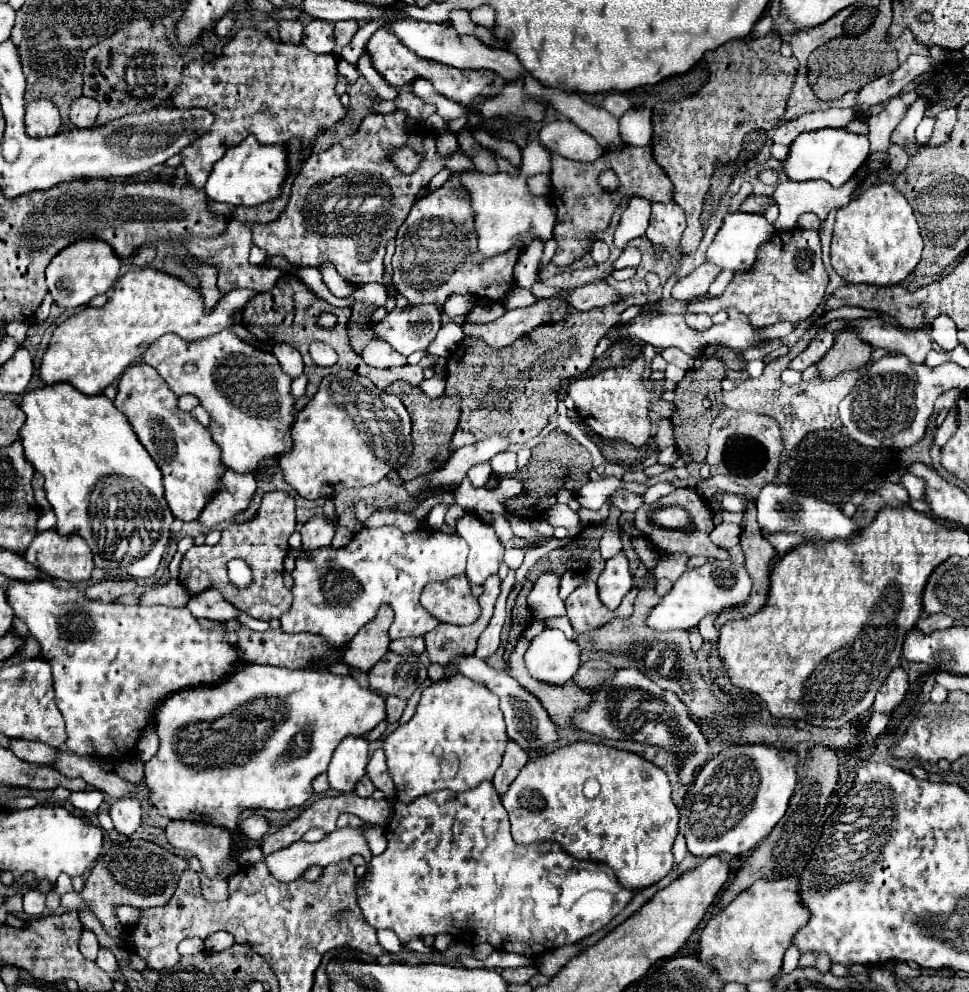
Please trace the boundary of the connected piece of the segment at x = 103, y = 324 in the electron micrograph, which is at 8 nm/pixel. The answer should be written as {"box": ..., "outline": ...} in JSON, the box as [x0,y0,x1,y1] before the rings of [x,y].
{"box":[39,269,259,395],"outline":[[[135,269],[135,271],[129,271],[129,273],[125,273],[125,275],[121,275],[117,279],[117,283],[113,287],[113,293],[109,295],[109,301],[101,309],[87,307],[79,315],[69,317],[65,323],[61,323],[53,331],[49,347],[47,347],[47,351],[45,351],[43,359],[41,359],[39,379],[43,381],[43,385],[55,385],[55,383],[67,383],[69,381],[69,385],[73,385],[75,389],[79,389],[85,395],[103,393],[105,387],[109,387],[113,381],[117,381],[123,375],[123,371],[129,365],[133,365],[145,353],[145,347],[149,347],[155,339],[159,339],[165,333],[175,333],[181,339],[191,343],[191,341],[201,341],[201,339],[205,339],[205,337],[209,337],[213,333],[219,333],[223,329],[231,329],[243,341],[259,345],[259,341],[255,341],[251,337],[251,333],[243,325],[233,323],[233,315],[237,311],[241,311],[243,305],[253,295],[255,295],[255,291],[251,291],[251,289],[247,289],[247,291],[245,289],[229,291],[227,295],[221,297],[219,305],[211,313],[205,313],[201,293],[197,289],[185,285],[177,277],[171,277],[171,275],[167,275],[163,271],[155,271],[155,269]]]}

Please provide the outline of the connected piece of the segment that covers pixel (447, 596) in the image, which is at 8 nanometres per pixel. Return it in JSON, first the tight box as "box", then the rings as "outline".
{"box":[421,575,481,625],"outline":[[[457,575],[449,581],[427,583],[421,593],[421,605],[439,621],[453,625],[475,623],[481,613],[477,597],[471,593],[467,575]]]}

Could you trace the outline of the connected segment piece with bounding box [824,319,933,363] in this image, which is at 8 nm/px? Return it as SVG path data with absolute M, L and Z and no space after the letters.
M837 319L824 326L837 333L843 329L853 329L861 341L871 343L871 347L891 349L891 353L901 353L913 363L923 363L925 355L931 351L931 337L925 331L905 331L883 319Z

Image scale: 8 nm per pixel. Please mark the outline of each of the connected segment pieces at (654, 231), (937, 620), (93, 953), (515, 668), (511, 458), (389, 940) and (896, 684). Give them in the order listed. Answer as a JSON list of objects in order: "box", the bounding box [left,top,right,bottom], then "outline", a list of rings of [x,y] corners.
[{"box":[647,201,685,263],"outline":[[[673,201],[669,203],[653,203],[651,213],[651,225],[647,229],[647,239],[653,245],[663,247],[663,251],[669,253],[673,263],[679,263],[681,251],[679,251],[679,239],[685,231],[685,213],[683,209]]]},{"box":[915,613,953,633],"outline":[[[943,613],[921,617],[915,623],[915,629],[919,629],[921,633],[933,633],[937,629],[947,629],[947,627],[953,627],[953,619],[949,615],[943,615]]]},{"box":[81,929,99,959],"outline":[[[83,929],[83,935],[81,935],[81,953],[85,955],[85,959],[97,959],[97,951],[99,951],[99,943],[97,943],[97,937],[93,931],[89,929]]]},{"box":[509,637,593,727],"outline":[[[521,637],[511,659],[509,659],[509,673],[527,689],[531,691],[541,703],[543,707],[547,709],[549,717],[555,721],[555,725],[559,727],[573,727],[571,723],[571,717],[575,715],[575,711],[581,711],[585,707],[589,707],[589,703],[593,701],[589,691],[581,689],[579,685],[571,683],[571,685],[565,685],[565,687],[553,687],[553,685],[545,685],[537,679],[533,679],[527,669],[525,669],[525,663],[523,663],[523,653],[527,651],[527,639]]]},{"box":[489,451,517,477],"outline":[[[513,451],[499,453],[499,455],[495,455],[489,463],[491,463],[491,467],[493,467],[493,473],[497,473],[497,475],[501,475],[501,477],[513,475],[513,473],[517,471],[517,453],[513,453]]]},{"box":[377,929,402,953],"outline":[[[385,929],[377,930],[377,937],[380,945],[391,953],[398,953],[402,950],[402,944],[395,932]]]},{"box":[873,667,909,713],"outline":[[[897,667],[889,677],[887,681],[881,685],[877,697],[875,697],[875,703],[873,703],[873,711],[875,713],[891,713],[905,697],[907,693],[907,687],[909,687],[909,681],[907,681],[907,673],[903,667]]]}]

